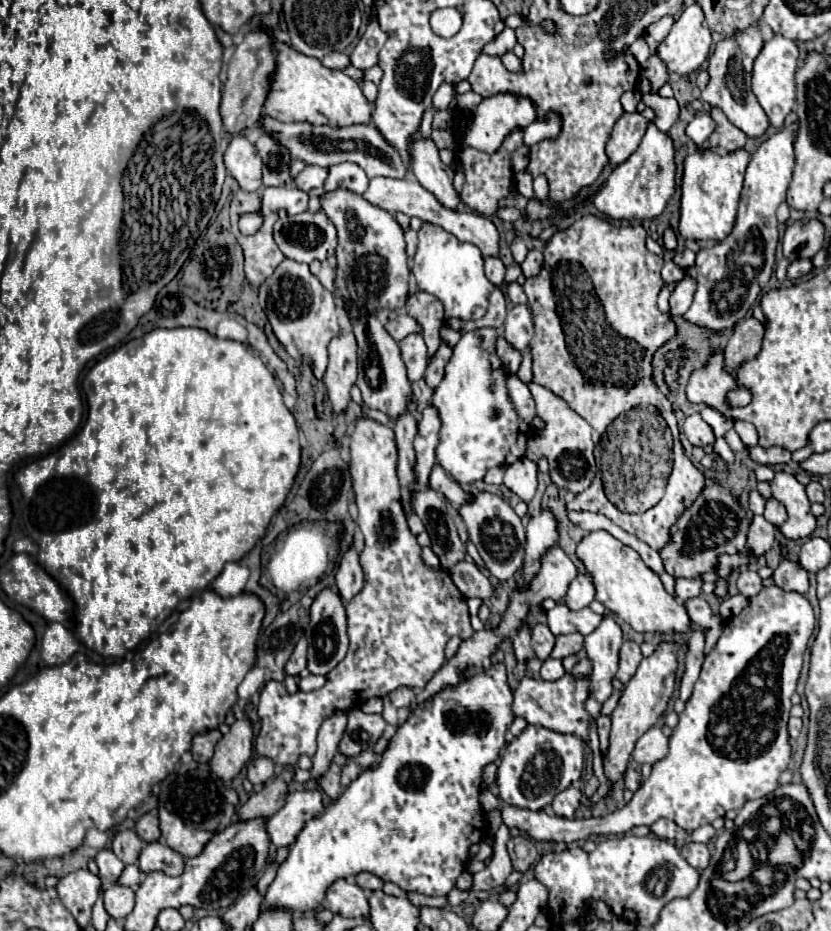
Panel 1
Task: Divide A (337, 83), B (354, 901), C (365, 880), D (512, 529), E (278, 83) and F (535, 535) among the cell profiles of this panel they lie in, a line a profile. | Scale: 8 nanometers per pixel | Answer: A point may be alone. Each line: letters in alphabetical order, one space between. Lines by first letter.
A E
B
C
D
F

